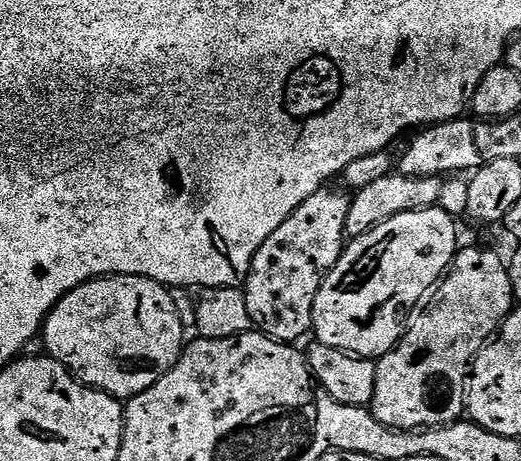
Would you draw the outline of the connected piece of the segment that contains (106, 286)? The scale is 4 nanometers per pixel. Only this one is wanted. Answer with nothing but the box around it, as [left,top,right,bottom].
[41,275,185,399]

